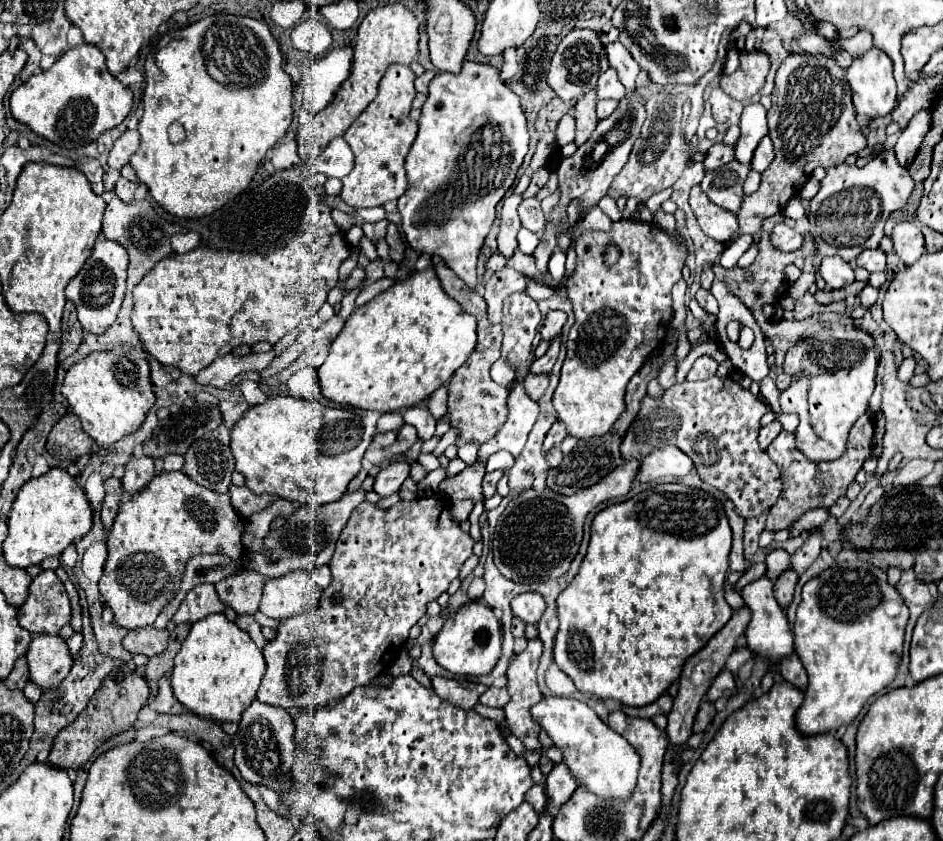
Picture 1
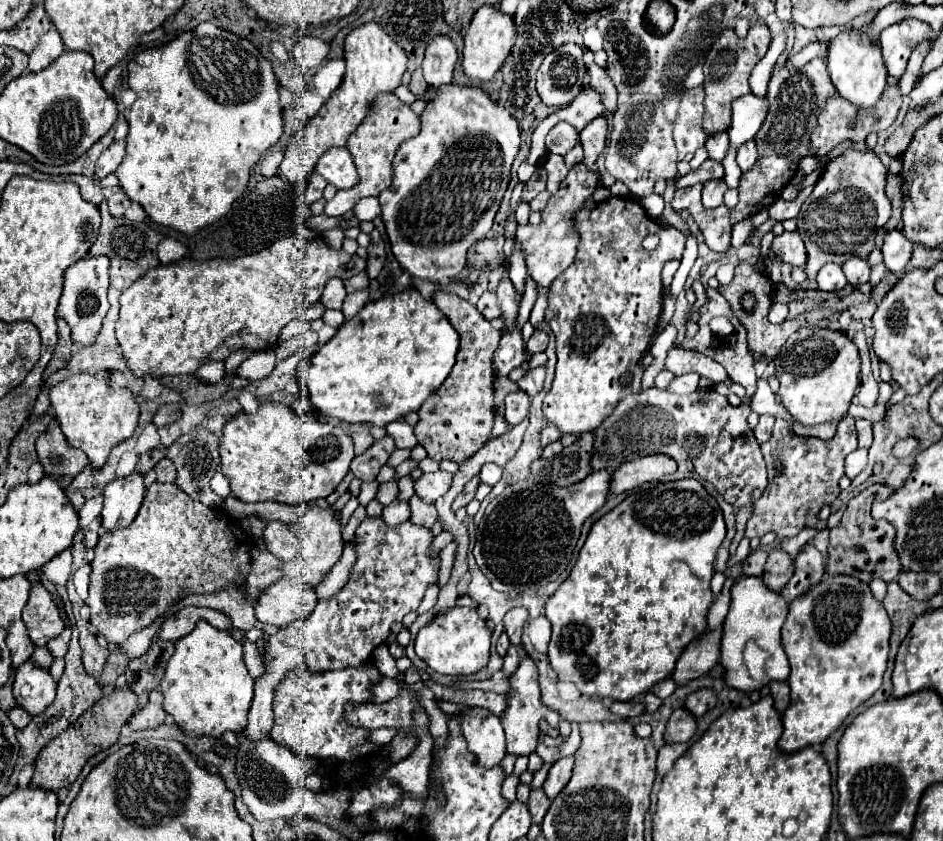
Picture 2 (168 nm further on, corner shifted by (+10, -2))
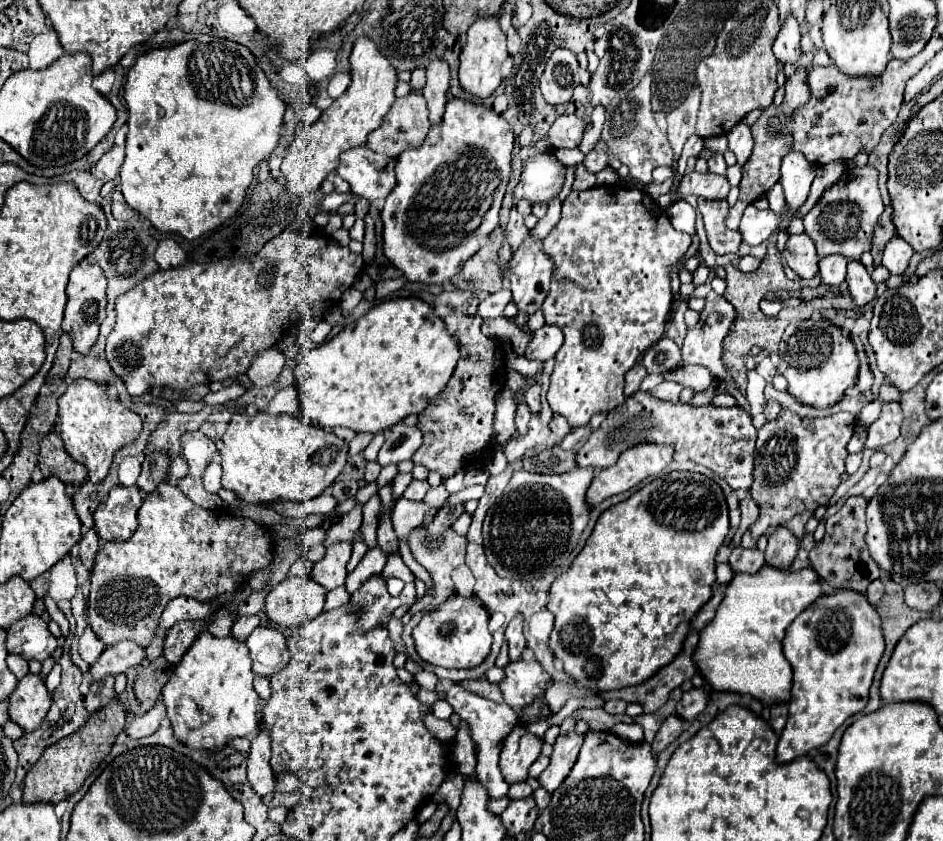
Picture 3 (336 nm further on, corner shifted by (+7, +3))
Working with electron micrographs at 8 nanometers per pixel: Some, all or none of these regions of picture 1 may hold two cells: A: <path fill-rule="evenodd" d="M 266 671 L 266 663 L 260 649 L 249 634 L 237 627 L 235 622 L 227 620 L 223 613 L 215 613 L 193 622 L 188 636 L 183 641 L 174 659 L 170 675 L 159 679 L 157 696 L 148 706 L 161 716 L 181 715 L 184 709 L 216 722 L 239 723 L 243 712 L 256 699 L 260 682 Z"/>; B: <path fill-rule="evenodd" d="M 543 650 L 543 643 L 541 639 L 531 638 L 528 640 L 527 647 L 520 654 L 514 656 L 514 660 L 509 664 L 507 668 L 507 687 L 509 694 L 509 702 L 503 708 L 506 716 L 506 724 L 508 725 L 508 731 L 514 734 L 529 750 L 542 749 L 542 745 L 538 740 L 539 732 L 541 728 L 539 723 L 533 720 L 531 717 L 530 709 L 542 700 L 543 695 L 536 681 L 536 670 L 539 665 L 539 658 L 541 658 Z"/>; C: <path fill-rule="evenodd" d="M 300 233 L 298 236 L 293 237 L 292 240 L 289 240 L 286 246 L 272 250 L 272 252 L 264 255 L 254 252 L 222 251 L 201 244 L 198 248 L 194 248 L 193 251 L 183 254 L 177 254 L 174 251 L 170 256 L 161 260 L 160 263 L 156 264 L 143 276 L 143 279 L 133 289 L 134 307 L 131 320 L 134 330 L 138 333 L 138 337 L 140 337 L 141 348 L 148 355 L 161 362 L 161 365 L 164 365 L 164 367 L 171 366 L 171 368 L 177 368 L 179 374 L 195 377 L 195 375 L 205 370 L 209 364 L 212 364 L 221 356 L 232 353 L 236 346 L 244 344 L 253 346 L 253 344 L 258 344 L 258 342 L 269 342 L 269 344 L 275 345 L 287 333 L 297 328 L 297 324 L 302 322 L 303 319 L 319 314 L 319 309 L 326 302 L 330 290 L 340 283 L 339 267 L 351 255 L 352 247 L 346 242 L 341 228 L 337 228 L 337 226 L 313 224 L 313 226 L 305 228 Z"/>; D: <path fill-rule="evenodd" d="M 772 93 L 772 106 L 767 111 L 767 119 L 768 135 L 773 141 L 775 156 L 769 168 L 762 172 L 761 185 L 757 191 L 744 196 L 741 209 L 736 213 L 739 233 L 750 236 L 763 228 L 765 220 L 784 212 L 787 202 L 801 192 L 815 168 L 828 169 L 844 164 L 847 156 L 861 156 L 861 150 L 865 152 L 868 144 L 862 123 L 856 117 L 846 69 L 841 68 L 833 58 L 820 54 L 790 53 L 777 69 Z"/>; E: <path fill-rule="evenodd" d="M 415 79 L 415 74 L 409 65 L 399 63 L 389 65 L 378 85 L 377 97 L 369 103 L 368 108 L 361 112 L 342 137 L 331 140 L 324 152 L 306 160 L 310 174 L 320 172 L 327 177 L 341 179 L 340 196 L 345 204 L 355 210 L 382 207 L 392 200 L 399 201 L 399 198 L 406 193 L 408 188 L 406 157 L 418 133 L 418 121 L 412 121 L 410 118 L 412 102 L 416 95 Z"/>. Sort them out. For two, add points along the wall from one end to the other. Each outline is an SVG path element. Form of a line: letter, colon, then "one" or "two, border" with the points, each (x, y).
A: two, border (169, 675), (171, 691), (184, 708)
B: one
C: one
D: one
E: two, border (343, 137), (352, 152), (353, 164), (342, 179)

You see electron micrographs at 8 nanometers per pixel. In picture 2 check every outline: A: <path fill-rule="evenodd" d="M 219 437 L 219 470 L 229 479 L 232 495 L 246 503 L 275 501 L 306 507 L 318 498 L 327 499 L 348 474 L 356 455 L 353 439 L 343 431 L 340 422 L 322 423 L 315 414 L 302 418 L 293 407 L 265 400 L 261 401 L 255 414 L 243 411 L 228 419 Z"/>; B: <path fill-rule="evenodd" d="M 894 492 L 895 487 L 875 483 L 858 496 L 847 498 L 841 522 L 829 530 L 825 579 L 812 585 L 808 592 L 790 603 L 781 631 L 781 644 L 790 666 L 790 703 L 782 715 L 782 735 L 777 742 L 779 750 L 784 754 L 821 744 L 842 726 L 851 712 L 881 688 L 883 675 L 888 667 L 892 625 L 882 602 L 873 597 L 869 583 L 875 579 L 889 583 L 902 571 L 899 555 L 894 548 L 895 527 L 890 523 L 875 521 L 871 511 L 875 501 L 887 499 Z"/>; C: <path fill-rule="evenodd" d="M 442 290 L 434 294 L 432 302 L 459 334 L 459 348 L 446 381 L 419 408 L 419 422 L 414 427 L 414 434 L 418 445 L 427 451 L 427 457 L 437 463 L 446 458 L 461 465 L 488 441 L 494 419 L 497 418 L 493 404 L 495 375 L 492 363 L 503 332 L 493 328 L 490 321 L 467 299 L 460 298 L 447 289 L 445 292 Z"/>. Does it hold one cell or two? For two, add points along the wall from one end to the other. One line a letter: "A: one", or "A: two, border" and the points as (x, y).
A: one
B: two, border (826, 575), (846, 574), (868, 583)
C: one

